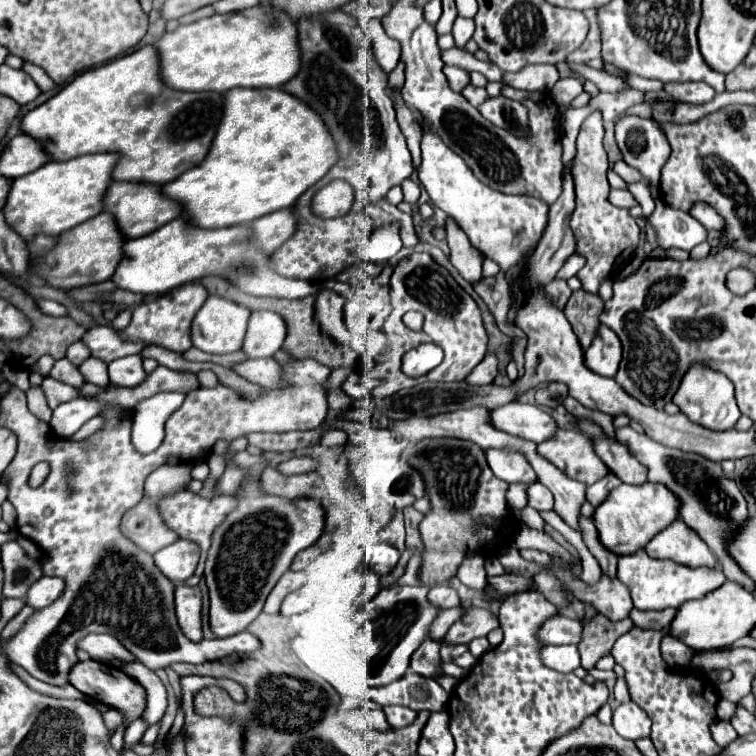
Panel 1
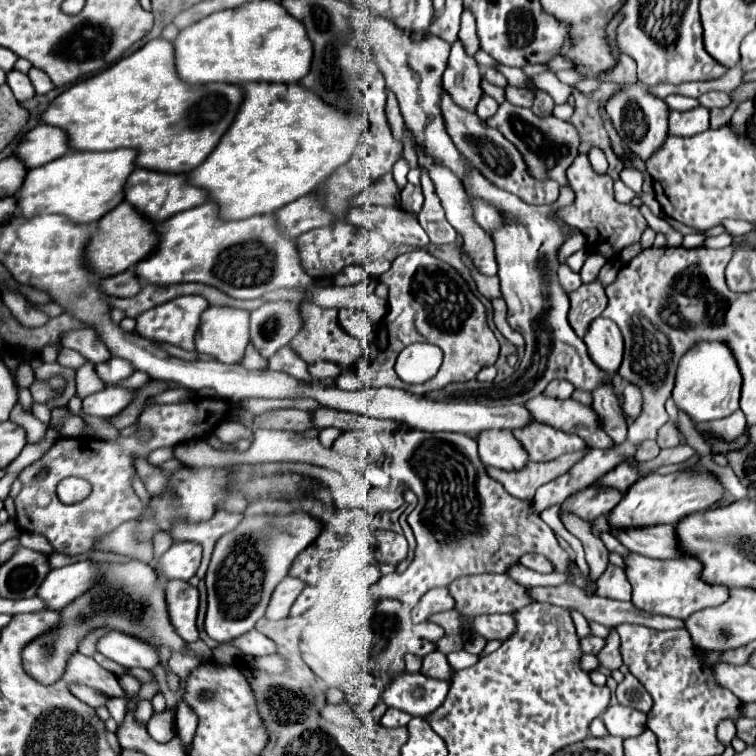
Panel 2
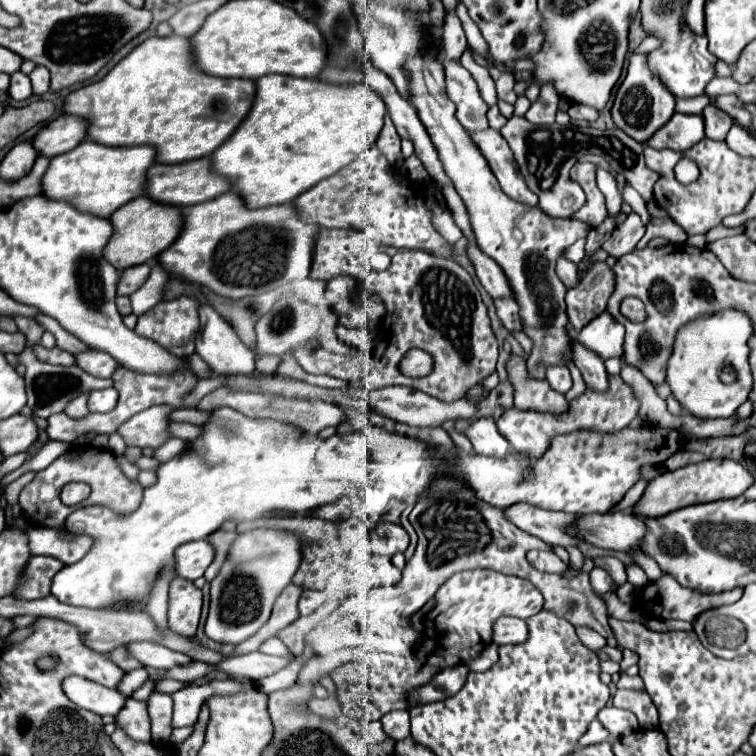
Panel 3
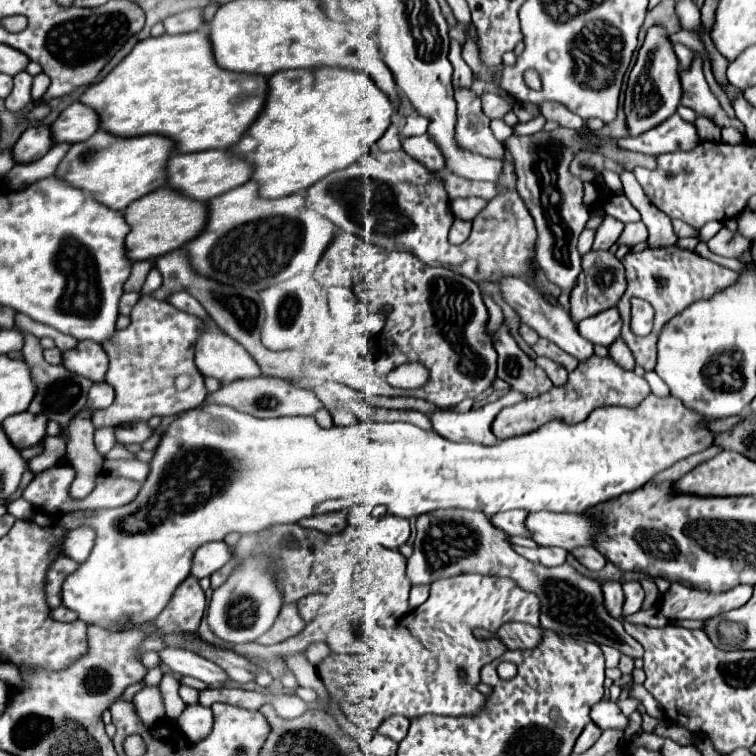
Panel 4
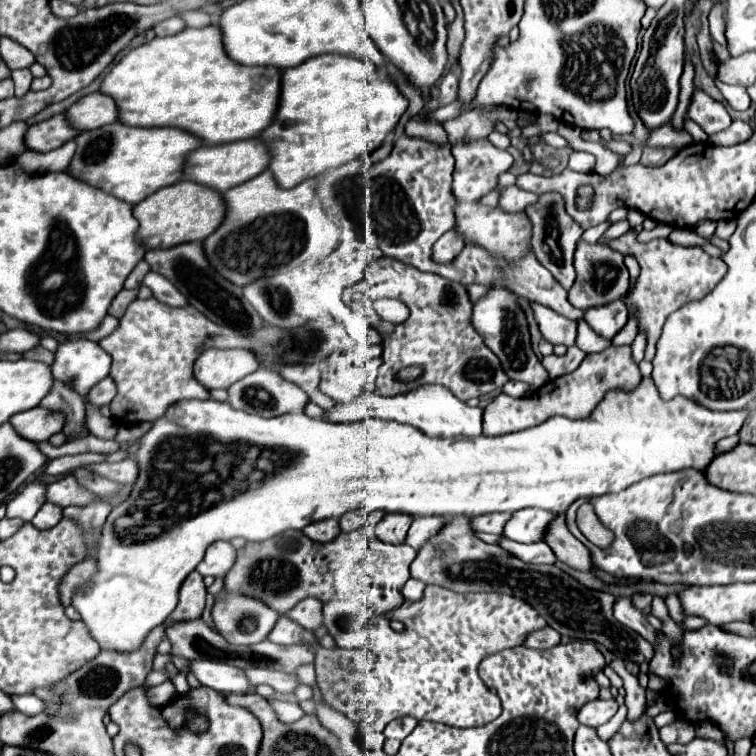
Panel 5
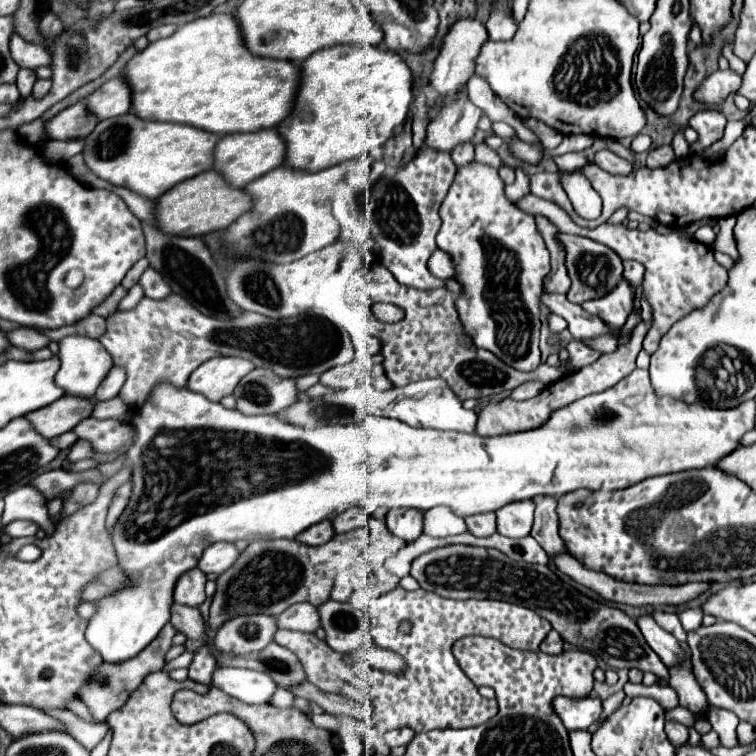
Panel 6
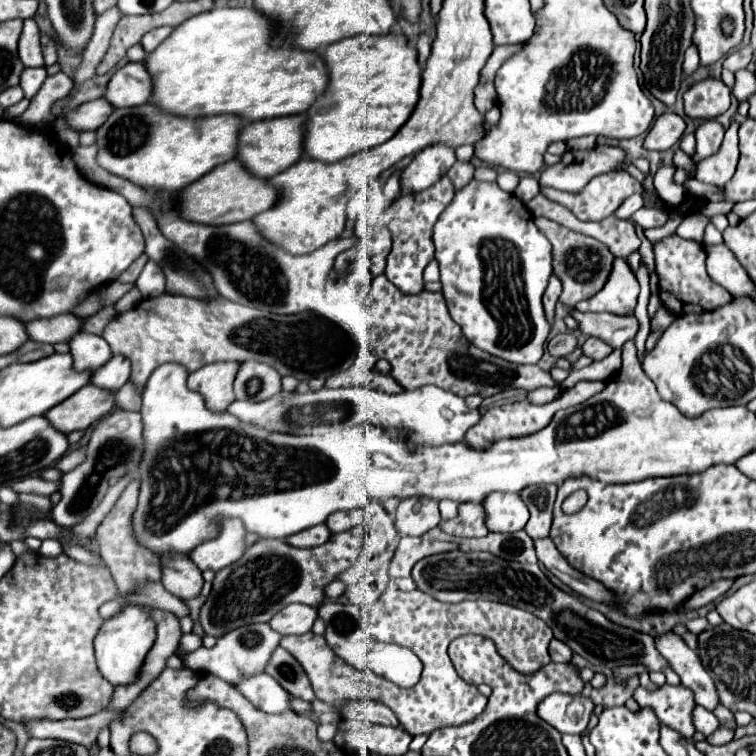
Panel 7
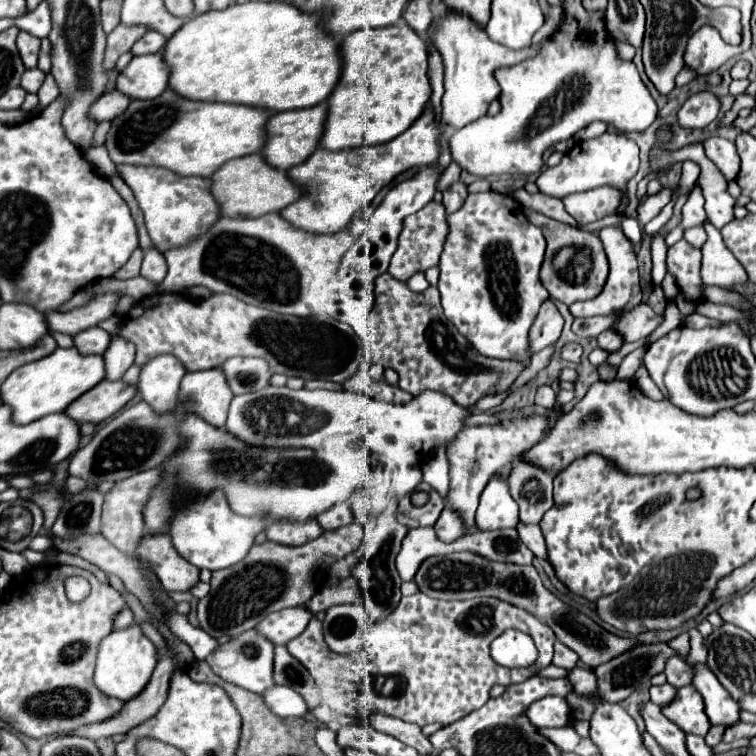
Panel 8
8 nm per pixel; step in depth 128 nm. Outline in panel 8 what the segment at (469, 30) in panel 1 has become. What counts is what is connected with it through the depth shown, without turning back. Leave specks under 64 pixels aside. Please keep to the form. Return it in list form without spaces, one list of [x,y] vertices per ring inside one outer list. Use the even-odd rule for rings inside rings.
[[[488,190],[478,194],[468,194],[464,204],[446,216],[448,236],[444,242],[444,252],[440,256],[440,280],[438,290],[442,294],[444,316],[458,328],[468,342],[488,358],[508,358],[530,362],[530,338],[528,332],[536,320],[540,304],[548,298],[546,288],[540,282],[540,268],[544,262],[546,240],[534,224],[524,216],[524,208],[518,202],[508,202],[506,194]]]

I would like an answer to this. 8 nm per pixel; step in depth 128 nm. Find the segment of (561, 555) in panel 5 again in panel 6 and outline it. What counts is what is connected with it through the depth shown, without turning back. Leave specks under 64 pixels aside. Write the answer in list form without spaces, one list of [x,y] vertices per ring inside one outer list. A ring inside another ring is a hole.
[[[540,496],[536,502],[536,514],[534,514],[534,528],[532,528],[532,538],[548,552],[548,556],[558,556],[566,554],[564,540],[558,534],[560,522],[556,514],[556,500],[552,496]]]

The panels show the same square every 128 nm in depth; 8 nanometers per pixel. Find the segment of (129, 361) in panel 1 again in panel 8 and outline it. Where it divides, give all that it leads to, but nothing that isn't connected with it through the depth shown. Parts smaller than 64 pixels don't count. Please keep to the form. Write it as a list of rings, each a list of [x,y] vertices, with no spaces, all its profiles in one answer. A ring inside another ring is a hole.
[[[94,326],[94,328],[88,328],[80,334],[76,334],[74,336],[74,346],[82,356],[92,356],[92,354],[102,356],[108,350],[110,340],[112,340],[112,336],[106,330]]]

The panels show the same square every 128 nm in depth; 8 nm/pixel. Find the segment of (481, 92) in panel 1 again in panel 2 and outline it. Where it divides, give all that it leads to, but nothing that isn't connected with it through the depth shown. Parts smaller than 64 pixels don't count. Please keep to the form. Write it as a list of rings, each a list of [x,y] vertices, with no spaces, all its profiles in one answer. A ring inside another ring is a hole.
[[[482,94],[480,102],[478,102],[478,108],[476,108],[476,114],[478,114],[482,120],[486,120],[488,116],[492,116],[492,114],[496,112],[496,108],[498,108],[498,102],[496,102],[492,96]]]

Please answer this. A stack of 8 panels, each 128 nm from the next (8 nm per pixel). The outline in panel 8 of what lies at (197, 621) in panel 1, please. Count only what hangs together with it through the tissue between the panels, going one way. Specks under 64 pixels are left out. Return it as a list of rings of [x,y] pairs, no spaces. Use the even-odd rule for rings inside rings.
[[[168,534],[146,536],[140,542],[140,558],[148,560],[166,592],[188,592],[200,582],[200,568],[188,564],[176,552]]]

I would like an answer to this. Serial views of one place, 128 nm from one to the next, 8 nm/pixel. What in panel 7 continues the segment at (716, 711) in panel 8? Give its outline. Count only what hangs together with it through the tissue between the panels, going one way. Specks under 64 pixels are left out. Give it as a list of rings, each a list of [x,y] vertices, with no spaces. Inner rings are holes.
[[[674,632],[658,634],[654,636],[654,640],[656,650],[668,660],[670,668],[680,676],[680,684],[694,692],[696,704],[704,706],[706,710],[714,710],[720,704],[716,696],[716,686],[712,684],[712,678],[704,672],[698,654],[690,650],[682,636]]]

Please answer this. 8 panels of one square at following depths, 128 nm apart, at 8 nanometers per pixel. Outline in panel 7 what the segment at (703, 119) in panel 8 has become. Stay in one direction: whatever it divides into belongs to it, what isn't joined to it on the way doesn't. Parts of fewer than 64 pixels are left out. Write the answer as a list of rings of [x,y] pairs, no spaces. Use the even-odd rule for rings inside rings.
[[[706,78],[690,86],[684,94],[684,110],[692,118],[716,118],[730,106],[732,90],[718,78]]]

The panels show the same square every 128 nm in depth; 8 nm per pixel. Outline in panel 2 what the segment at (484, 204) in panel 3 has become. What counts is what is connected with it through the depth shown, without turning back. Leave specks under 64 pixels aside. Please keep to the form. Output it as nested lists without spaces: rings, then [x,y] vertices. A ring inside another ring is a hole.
[[[472,170],[466,180],[466,190],[472,196],[480,196],[488,200],[494,208],[500,208],[508,218],[506,226],[494,232],[494,250],[498,260],[498,276],[500,276],[500,292],[508,304],[508,324],[518,330],[526,340],[524,358],[520,368],[500,384],[484,384],[478,380],[468,380],[460,384],[448,384],[440,390],[432,390],[422,394],[434,402],[478,402],[478,404],[524,404],[526,400],[544,392],[548,382],[552,380],[568,380],[576,390],[594,392],[600,386],[614,386],[612,376],[596,368],[592,364],[586,344],[582,338],[574,334],[566,316],[568,316],[568,294],[562,292],[558,284],[558,260],[556,248],[560,240],[564,240],[560,228],[548,220],[548,212],[574,202],[575,193],[570,186],[560,188],[558,200],[552,205],[530,206],[520,198],[512,196],[488,184],[480,172]]]

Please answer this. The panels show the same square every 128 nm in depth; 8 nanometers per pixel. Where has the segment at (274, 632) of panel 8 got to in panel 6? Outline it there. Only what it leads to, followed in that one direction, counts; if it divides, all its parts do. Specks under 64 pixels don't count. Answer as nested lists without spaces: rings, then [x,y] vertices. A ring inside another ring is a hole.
[[[294,604],[292,608],[284,610],[276,618],[276,622],[278,622],[278,628],[316,632],[320,628],[320,614],[318,614],[318,608],[312,604]]]

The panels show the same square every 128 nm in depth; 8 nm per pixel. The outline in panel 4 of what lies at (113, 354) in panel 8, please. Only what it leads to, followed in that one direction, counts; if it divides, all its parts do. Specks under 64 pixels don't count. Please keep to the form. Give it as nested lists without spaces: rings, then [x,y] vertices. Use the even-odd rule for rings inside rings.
[[[98,382],[90,388],[86,406],[90,410],[100,410],[100,408],[108,408],[112,402],[114,402],[114,388],[106,382]]]

